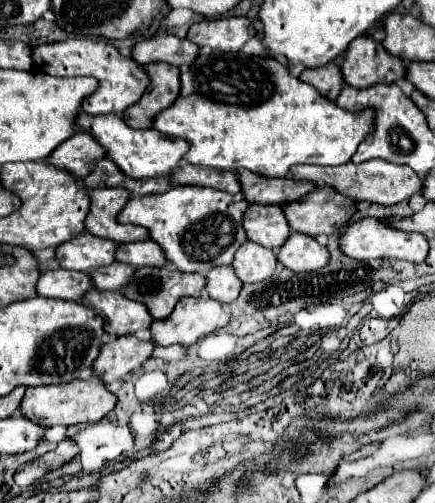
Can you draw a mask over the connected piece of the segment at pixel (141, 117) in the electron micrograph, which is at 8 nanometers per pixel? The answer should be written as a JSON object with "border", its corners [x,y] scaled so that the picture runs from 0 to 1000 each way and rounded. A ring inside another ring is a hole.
{"border":[[[349,123],[326,131],[345,155],[345,167],[326,195],[290,219],[290,239],[308,239],[313,247],[299,247],[299,254],[345,254],[349,235],[391,215],[414,183],[414,139],[377,127],[377,123]]]}

